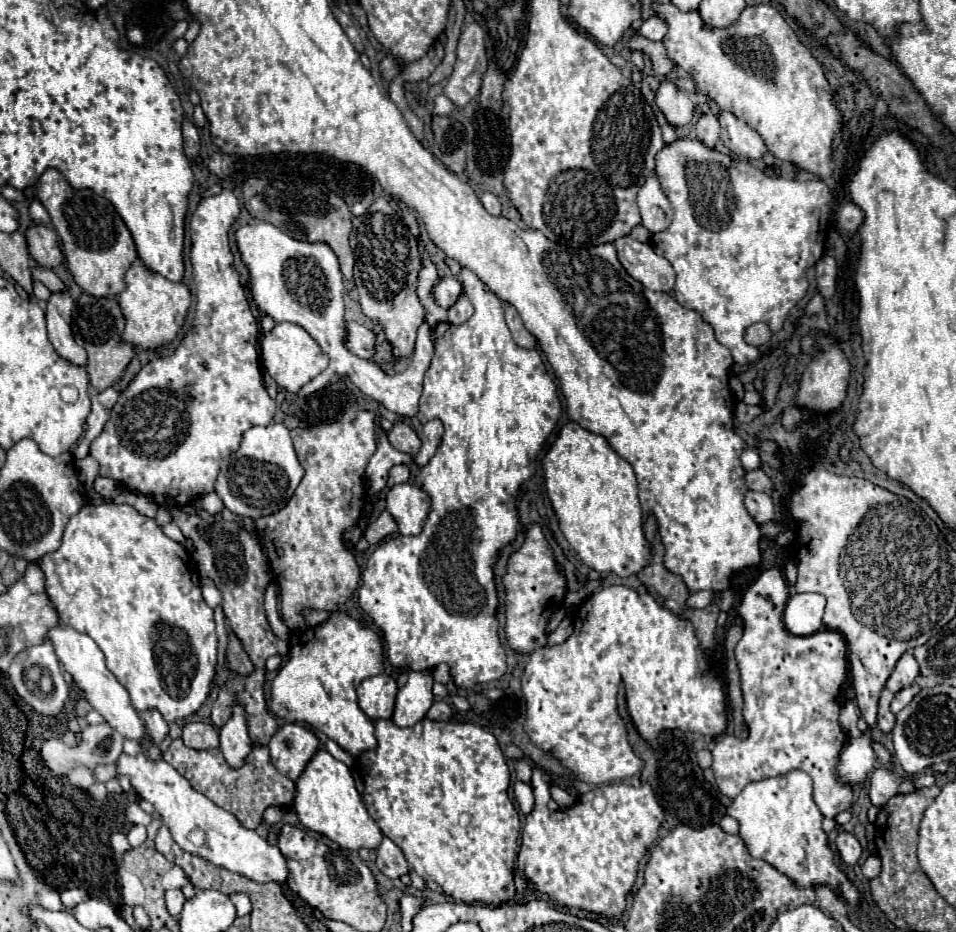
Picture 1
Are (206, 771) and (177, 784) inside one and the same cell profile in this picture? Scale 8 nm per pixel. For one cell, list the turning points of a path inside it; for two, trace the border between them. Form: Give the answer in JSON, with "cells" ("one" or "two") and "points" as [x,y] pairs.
{"cells":"two","points":[[164,760],[183,775],[191,783],[193,789],[200,791],[205,797],[212,799],[213,803],[222,808]]}

